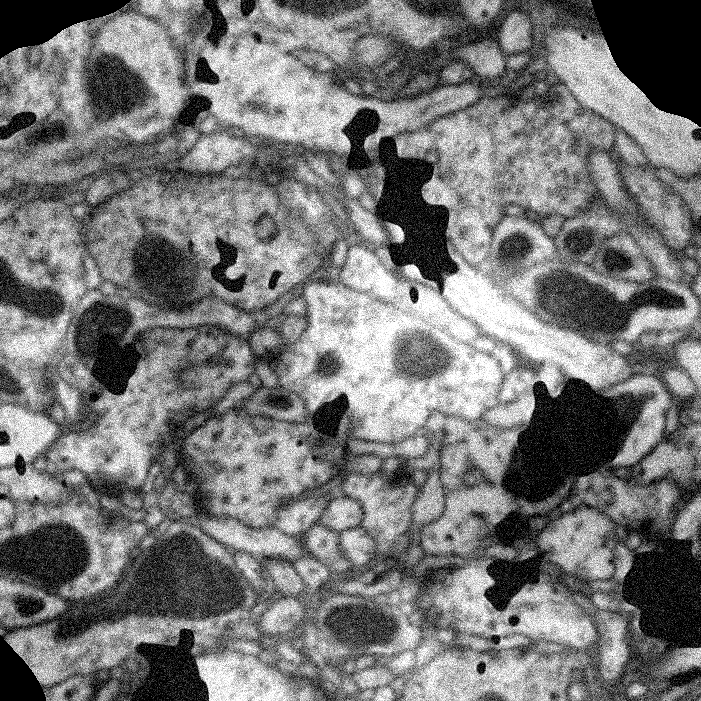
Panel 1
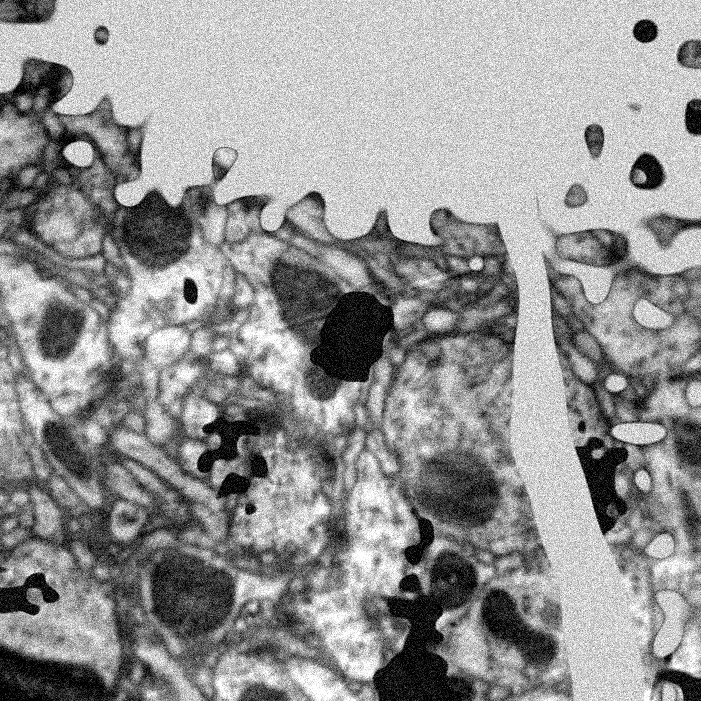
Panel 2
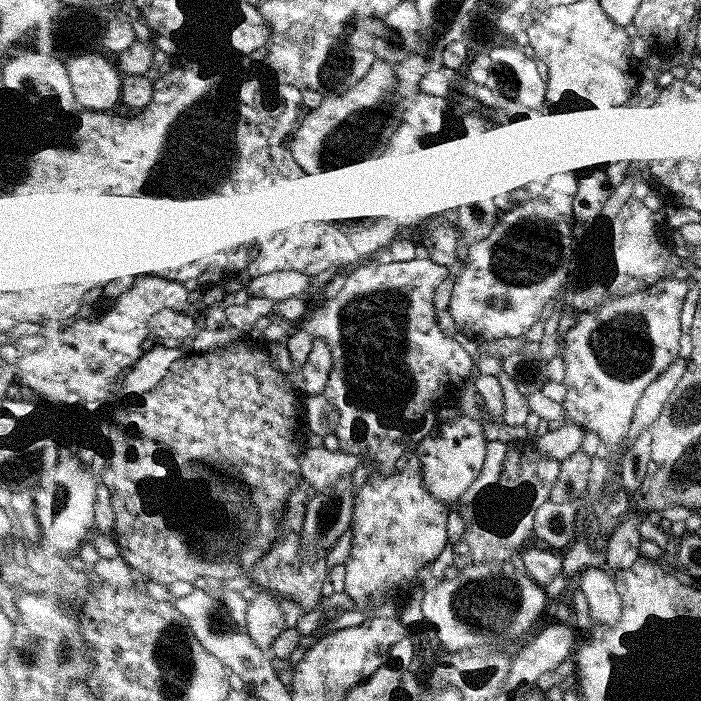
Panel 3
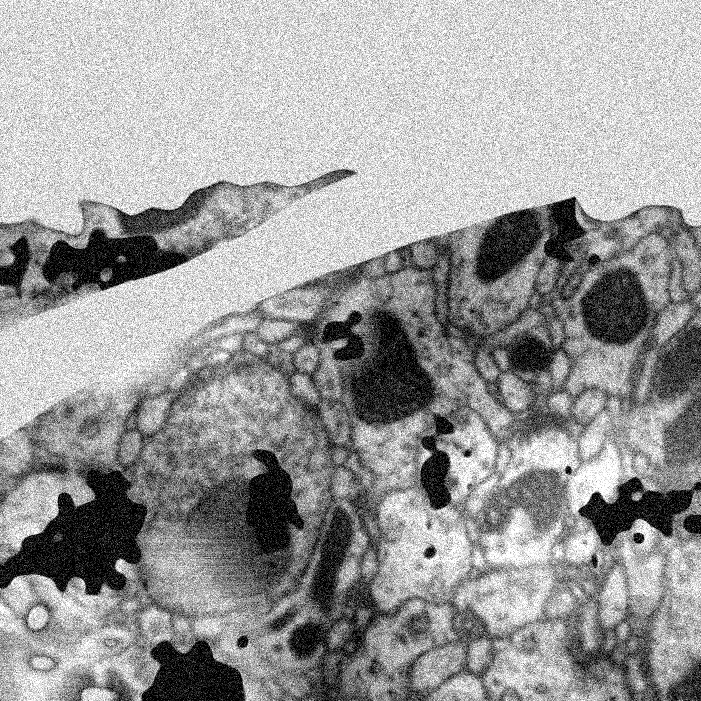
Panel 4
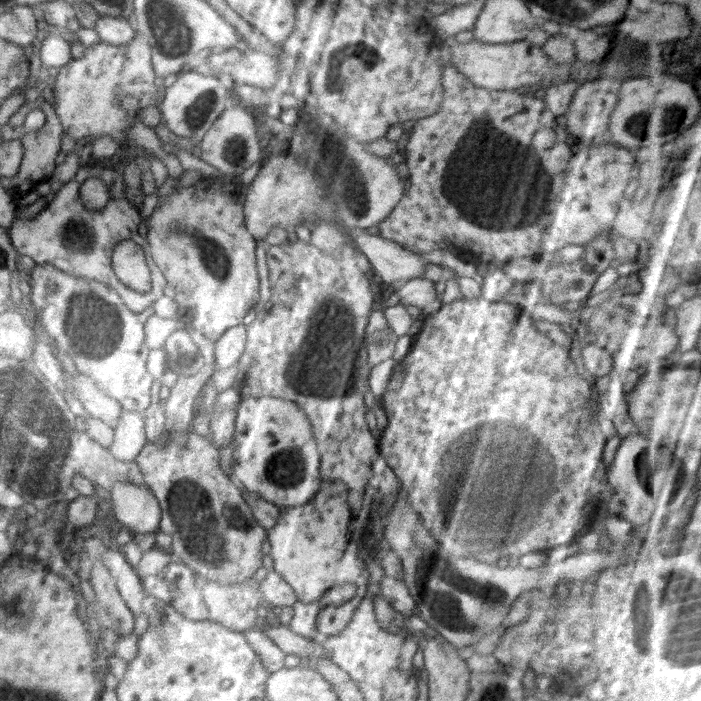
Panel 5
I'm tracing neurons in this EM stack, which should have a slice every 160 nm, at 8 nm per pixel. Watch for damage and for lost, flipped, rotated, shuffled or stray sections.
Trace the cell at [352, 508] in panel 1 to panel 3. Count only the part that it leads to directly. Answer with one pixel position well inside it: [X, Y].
[487, 385]

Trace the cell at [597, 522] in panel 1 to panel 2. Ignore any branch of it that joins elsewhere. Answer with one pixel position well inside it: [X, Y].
[65, 218]

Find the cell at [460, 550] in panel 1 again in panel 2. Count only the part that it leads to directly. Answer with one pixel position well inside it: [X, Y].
[160, 240]

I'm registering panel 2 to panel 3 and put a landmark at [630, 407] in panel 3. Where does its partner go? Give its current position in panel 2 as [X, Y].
[51, 394]

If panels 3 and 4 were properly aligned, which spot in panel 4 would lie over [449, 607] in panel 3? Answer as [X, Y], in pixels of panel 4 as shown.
[488, 592]

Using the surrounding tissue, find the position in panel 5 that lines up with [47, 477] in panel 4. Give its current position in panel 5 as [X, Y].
[679, 377]

